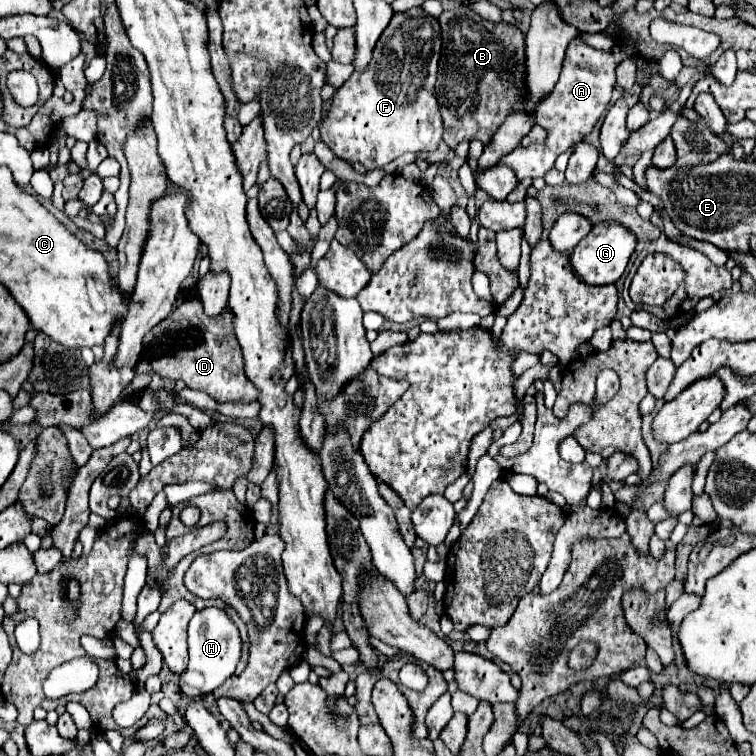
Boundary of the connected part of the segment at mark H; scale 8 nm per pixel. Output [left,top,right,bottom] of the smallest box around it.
[181,608,243,696]

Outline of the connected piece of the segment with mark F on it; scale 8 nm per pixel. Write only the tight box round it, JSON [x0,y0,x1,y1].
[321,8,443,170]

